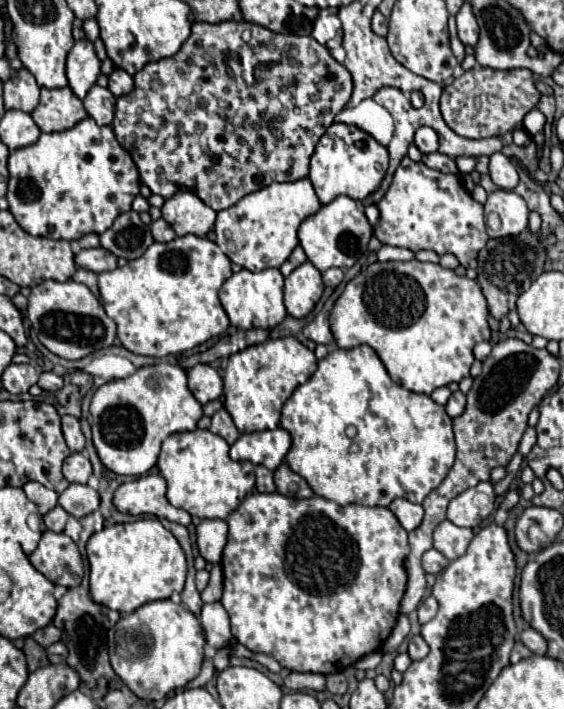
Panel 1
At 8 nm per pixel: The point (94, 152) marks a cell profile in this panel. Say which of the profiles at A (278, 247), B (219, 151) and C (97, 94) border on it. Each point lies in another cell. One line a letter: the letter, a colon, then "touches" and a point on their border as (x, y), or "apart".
A: apart
B: touches (128, 152)
C: touches (96, 122)

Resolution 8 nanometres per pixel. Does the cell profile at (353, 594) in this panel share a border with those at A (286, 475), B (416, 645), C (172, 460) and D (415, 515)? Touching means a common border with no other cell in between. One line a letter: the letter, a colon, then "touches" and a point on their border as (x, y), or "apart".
A: touches (294, 497)
B: apart
C: touches (239, 504)
D: touches (397, 519)

